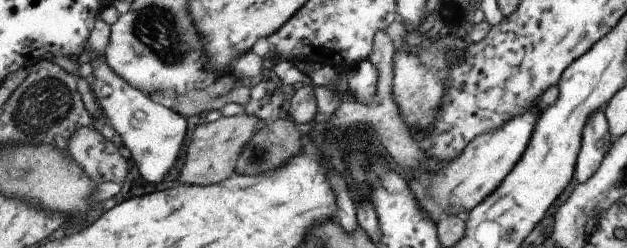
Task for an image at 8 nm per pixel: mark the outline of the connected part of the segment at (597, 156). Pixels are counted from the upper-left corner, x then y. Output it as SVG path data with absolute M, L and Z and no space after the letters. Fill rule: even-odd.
M604 107L589 116L583 128L582 142L575 167L575 180L585 184L589 177L599 170L611 146Z

